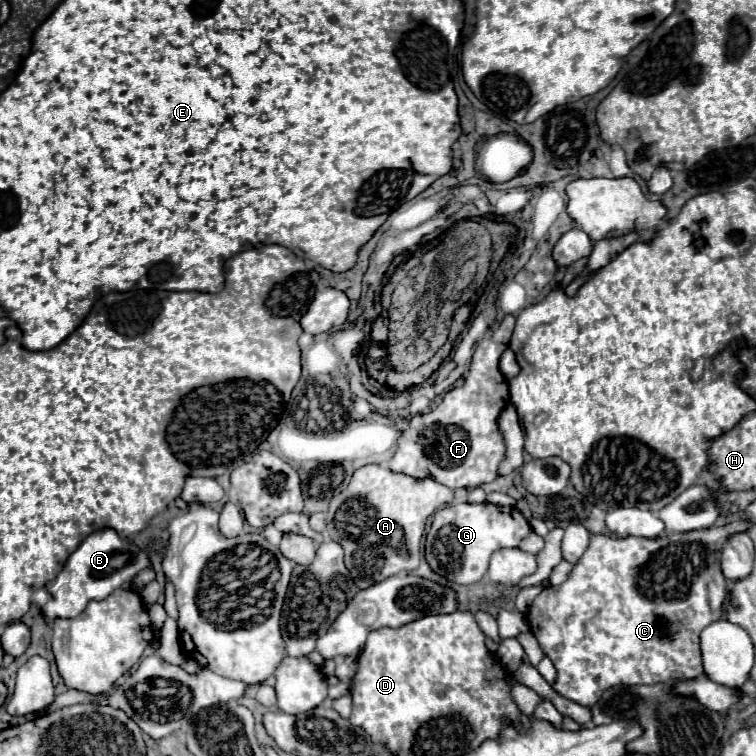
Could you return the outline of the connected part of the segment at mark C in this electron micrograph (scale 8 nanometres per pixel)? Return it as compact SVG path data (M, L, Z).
M741 517L733 523L727 523L727 525L719 525L719 527L709 527L709 529L699 529L699 531L689 531L689 533L669 533L669 535L663 535L659 539L639 539L639 537L609 537L609 535L599 535L599 533L593 533L591 535L591 541L589 541L589 547L587 551L583 553L583 557L575 563L575 567L571 569L567 581L563 581L561 585L557 587L545 587L533 601L533 605L529 607L529 613L527 613L527 621L529 621L529 627L533 631L533 635L537 637L543 653L553 661L555 669L557 669L557 679L553 683L553 689L579 703L579 705L585 705L585 707L593 707L599 697L615 687L615 685L651 685L651 683L659 683L659 681L675 681L675 679L697 679L703 675L703 665L701 665L701 651L699 651L699 633L719 621L723 617L723 603L727 599L727 579L723 577L723 571L721 571L721 551L725 547L725 543L729 541L731 535L737 535L737 533L745 533L751 529L751 521L747 517Z

